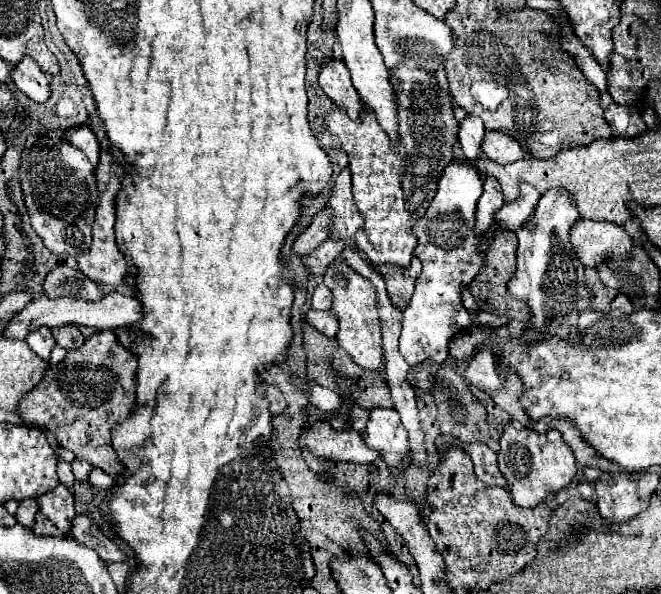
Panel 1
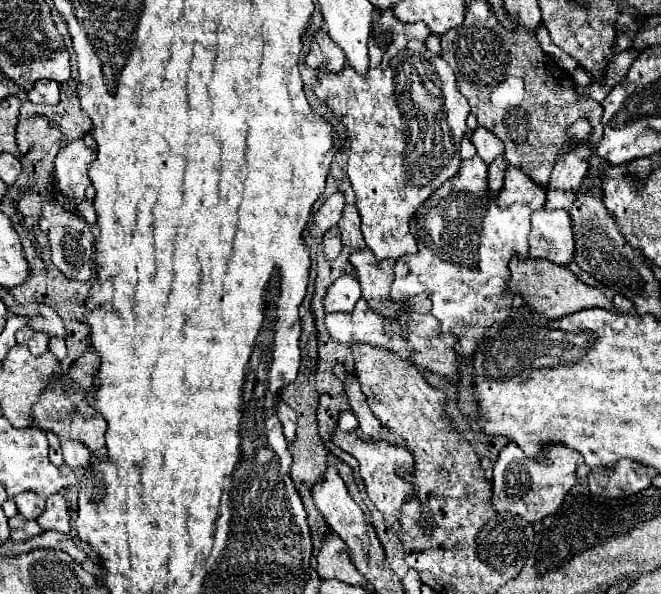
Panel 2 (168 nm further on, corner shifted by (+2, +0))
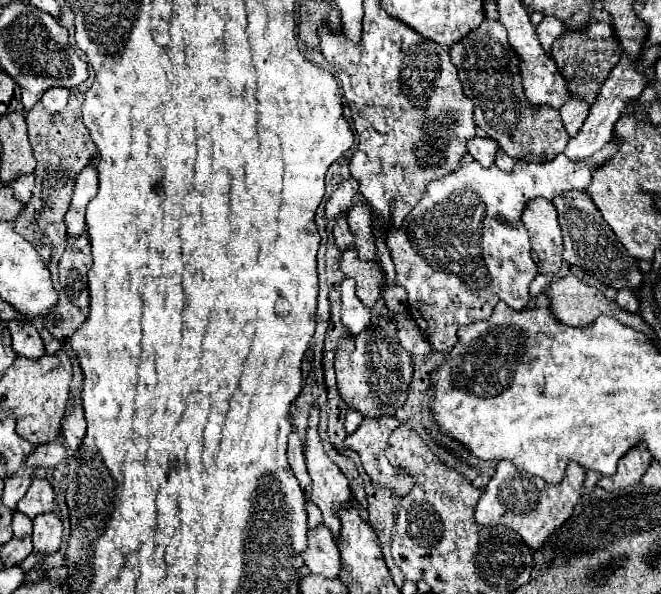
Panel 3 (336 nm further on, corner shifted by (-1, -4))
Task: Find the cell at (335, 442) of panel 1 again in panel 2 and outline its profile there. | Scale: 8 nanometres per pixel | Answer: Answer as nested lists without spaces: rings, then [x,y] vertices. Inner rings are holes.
[[[340,430],[334,432],[332,442],[334,446],[342,448],[344,452],[352,454],[358,460],[360,474],[362,474],[362,480],[366,484],[366,492],[372,504],[384,516],[400,518],[402,506],[406,504],[406,500],[410,502],[414,498],[414,484],[402,476],[402,472],[414,472],[414,456],[410,454],[410,450],[382,442],[382,440],[364,440],[364,438],[358,438],[354,432],[340,432]]]

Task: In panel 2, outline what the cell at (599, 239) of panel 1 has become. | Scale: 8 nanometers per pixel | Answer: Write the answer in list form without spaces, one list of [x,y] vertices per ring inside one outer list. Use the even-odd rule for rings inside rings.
[[[566,210],[532,212],[530,256],[546,258],[554,264],[570,264],[574,260],[574,224]]]

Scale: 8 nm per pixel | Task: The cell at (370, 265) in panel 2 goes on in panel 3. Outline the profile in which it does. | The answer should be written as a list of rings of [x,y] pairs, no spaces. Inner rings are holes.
[[[347,248],[341,254],[341,272],[345,278],[355,280],[355,292],[367,308],[375,308],[383,284],[383,270],[377,262],[363,262],[357,256],[355,248]]]

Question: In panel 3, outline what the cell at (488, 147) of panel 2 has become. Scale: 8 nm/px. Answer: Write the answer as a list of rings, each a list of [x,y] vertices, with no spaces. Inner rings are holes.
[[[475,136],[473,140],[467,142],[467,148],[469,148],[469,154],[471,154],[481,166],[489,168],[489,166],[495,162],[495,154],[497,154],[497,142],[495,142],[495,140]]]

